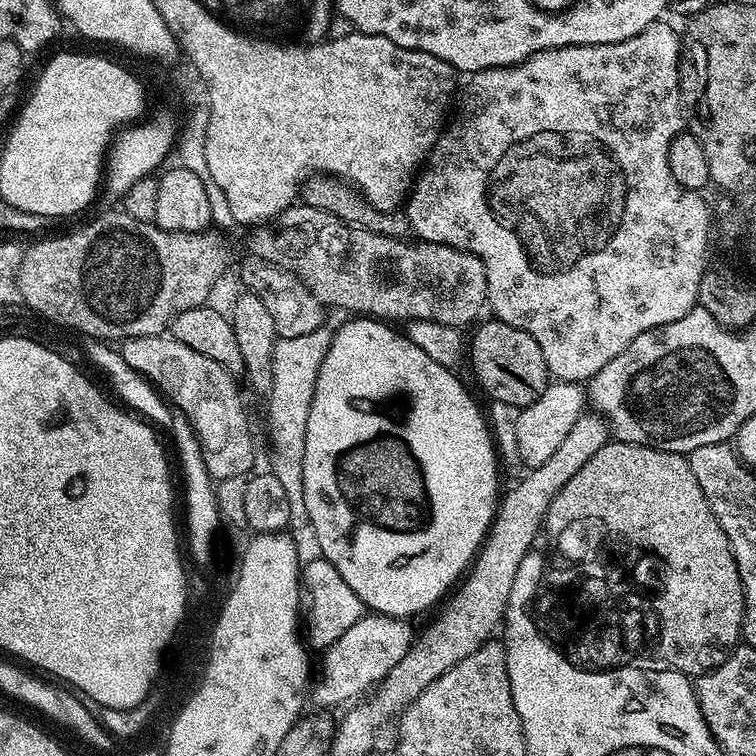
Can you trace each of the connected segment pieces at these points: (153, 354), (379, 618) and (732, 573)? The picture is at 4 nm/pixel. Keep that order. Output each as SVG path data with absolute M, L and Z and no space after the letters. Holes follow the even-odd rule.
M171 334L122 340L119 341L118 351L126 366L155 385L187 416L196 431L206 470L213 481L236 480L239 476L244 478L256 468L256 444L252 441L252 428L244 413L244 400L232 381L235 380L233 373L222 370L214 358L198 354L198 350L186 346L181 340L175 340Z
M373 612L354 622L354 626L350 626L350 630L346 630L346 634L342 634L342 638L338 638L338 642L331 644L323 653L320 681L317 684L315 681L310 688L313 702L320 707L317 709L330 710L326 708L336 708L344 703L347 705L375 689L386 678L386 674L390 674L390 670L394 670L394 666L402 662L406 650L410 650L414 631L408 624L411 623L407 619Z
M613 439L611 442L604 444L602 450L598 450L598 454L594 454L594 458L590 458L590 462L586 462L586 466L582 466L582 470L578 470L578 474L574 474L574 478L570 478L570 482L566 482L566 486L562 486L562 490L558 490L554 502L550 502L550 510L548 511L548 517L544 519L543 531L546 536L548 532L549 538L552 539L552 552L556 556L549 555L547 557L544 583L538 596L540 609L537 612L535 609L534 619L540 631L576 667L589 670L611 670L631 666L656 670L663 665L660 663L665 660L668 663L665 665L669 669L683 672L689 678L699 678L705 672L712 671L733 648L741 643L744 630L744 587L742 586L742 578L738 574L738 566L734 562L734 554L730 542L726 538L726 530L722 530L706 494L702 494L702 486L698 486L698 478L694 478L694 470L690 470L687 455L658 450L641 444L627 444L621 440ZM622 470L630 470L630 472L636 474L636 478L634 478L636 480L634 482L636 492L626 494L626 496L632 496L632 498L626 498L626 500L608 500L606 496L602 498L602 492L600 492L602 484L604 484L604 488L608 488L610 486L608 482L612 482L610 474L622 472ZM652 564L663 564L664 571Z

